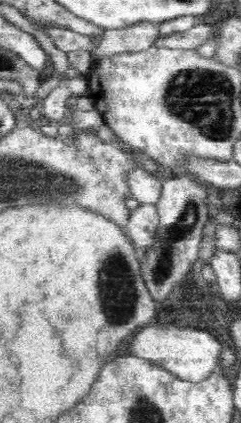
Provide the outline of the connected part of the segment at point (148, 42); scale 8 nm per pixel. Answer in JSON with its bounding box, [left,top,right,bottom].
[92,22,160,60]

